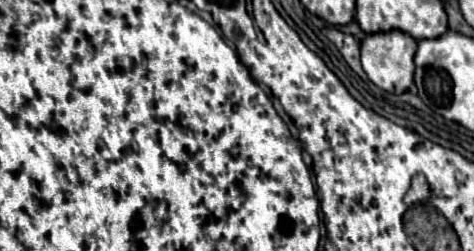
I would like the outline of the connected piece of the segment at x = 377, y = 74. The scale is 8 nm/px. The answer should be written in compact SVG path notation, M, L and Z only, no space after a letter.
M391 29L387 33L369 33L361 41L361 63L363 63L367 77L379 89L385 89L391 93L403 93L413 81L415 45L417 45L417 41L399 29Z

